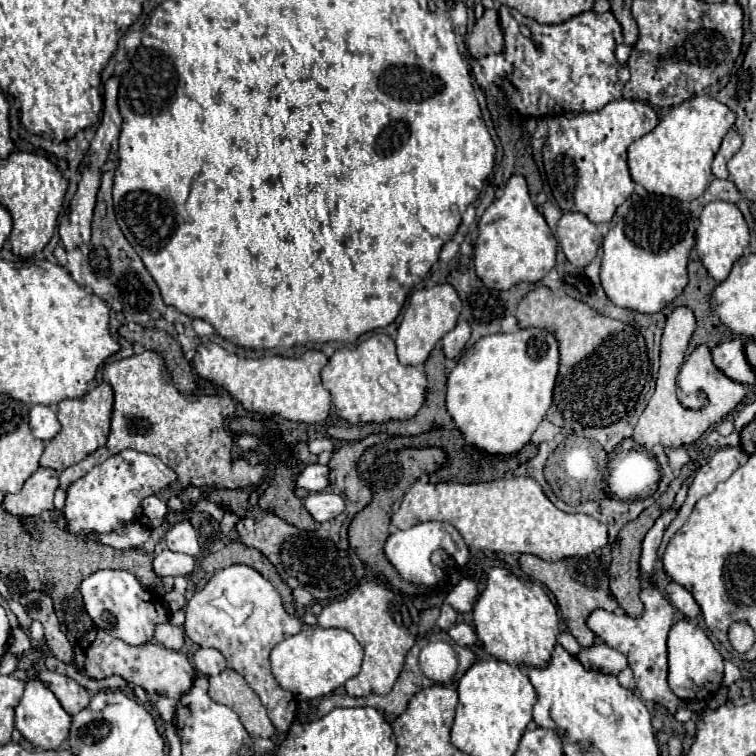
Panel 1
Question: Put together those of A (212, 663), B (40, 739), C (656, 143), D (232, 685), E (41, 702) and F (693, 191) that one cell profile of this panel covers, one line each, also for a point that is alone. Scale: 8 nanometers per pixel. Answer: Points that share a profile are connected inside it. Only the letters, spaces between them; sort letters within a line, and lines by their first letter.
A
B E
C F
D

